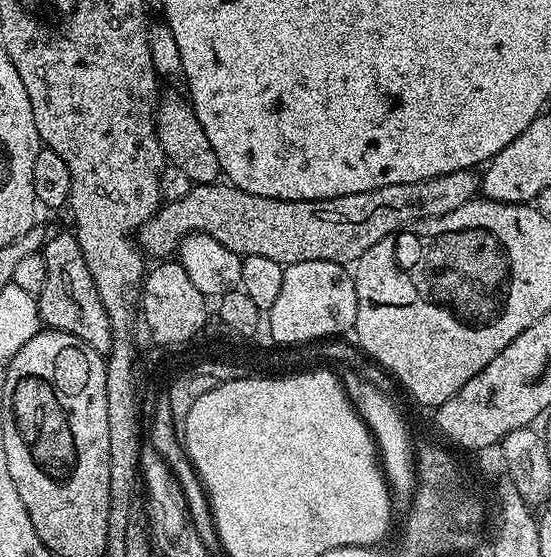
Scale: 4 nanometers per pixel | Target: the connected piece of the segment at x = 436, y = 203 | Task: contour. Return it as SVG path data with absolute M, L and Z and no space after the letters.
M465 168L452 174L440 174L436 178L428 178L420 182L404 182L392 186L380 186L376 190L368 190L360 194L337 196L327 200L277 200L264 198L256 194L248 194L234 187L229 182L213 184L195 184L184 194L182 200L171 200L163 203L158 213L148 221L137 233L136 240L147 257L166 258L179 246L179 241L188 234L202 233L210 235L234 251L238 256L259 256L272 258L272 262L280 265L295 264L319 260L320 262L336 262L343 266L353 265L364 250L372 250L376 242L394 235L402 228L414 224L417 220L440 218L440 214L452 214L459 206L475 199L480 192L480 176L477 171Z

